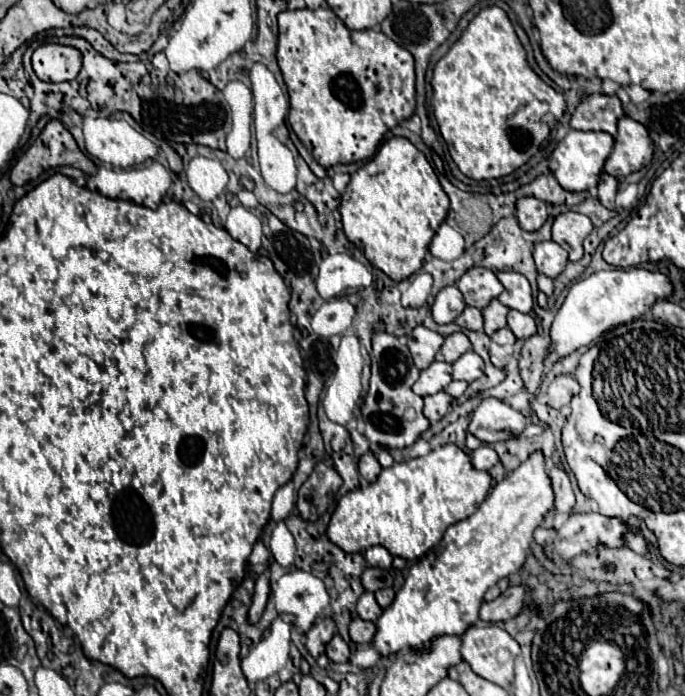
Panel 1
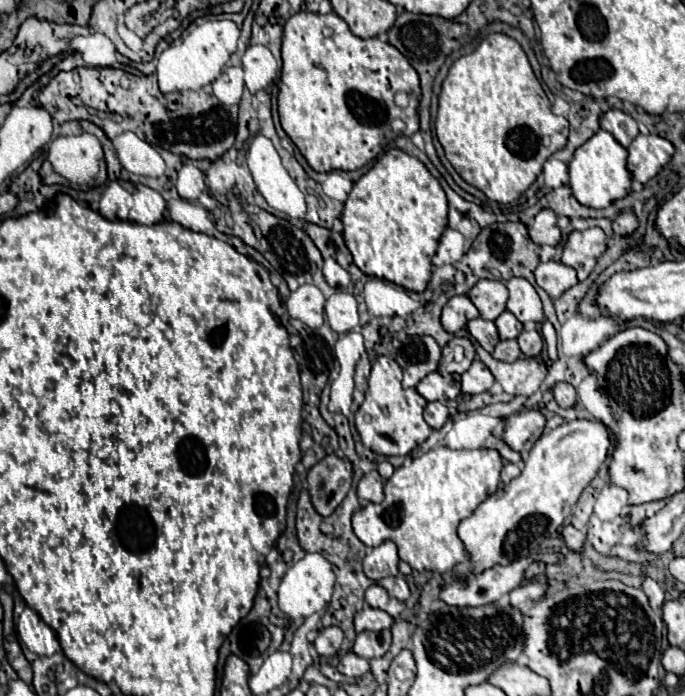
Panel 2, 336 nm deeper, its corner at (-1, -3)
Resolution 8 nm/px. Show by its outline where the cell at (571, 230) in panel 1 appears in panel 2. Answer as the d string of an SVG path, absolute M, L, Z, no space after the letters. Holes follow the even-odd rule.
M600 228L572 232L564 246L562 262L578 272L578 280L586 280L594 270L596 260L606 252L606 234Z

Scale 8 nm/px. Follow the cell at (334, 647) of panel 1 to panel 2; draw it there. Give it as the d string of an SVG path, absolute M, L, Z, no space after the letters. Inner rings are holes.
M348 652L340 658L340 664L338 664L338 670L344 674L344 676L352 676L352 678L362 678L368 670L370 670L370 664L366 658L360 658L356 656L354 652Z

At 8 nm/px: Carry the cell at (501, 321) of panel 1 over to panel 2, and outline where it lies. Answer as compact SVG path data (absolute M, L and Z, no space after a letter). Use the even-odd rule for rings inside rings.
M502 312L498 318L496 318L496 328L500 332L500 338L506 340L506 338L518 338L518 334L524 330L522 322L516 320L516 316L512 312Z

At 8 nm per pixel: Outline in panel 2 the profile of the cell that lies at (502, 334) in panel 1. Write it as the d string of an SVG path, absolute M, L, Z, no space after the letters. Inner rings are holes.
M500 340L496 350L492 352L492 356L502 362L514 362L522 356L522 352L520 352L520 346L516 340Z

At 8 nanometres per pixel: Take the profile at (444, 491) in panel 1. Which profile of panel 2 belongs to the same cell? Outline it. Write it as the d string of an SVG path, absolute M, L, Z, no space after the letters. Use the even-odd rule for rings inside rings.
M440 446L428 450L408 466L394 470L392 478L384 484L384 500L358 510L352 516L352 528L366 546L380 546L392 540L398 546L400 560L408 562L412 570L448 572L468 558L456 534L458 524L496 492L502 466L504 458L490 448L452 450Z

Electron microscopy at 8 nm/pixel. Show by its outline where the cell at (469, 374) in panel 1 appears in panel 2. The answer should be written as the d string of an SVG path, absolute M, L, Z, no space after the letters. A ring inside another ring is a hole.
M478 358L472 362L470 370L462 374L462 392L468 392L468 394L488 392L492 384L494 384L492 372L488 372L488 368Z

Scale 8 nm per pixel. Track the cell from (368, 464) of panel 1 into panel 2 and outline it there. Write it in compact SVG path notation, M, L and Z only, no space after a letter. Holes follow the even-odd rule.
M376 470L370 472L370 474L364 474L362 480L358 482L358 488L356 488L358 498L366 500L366 502L380 502L384 498L382 486L384 486L382 478L380 478L380 474Z

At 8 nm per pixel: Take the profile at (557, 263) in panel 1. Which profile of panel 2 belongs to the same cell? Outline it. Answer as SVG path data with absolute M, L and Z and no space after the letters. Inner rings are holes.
M542 262L536 268L536 284L548 292L548 296L552 296L554 300L560 298L568 288L572 288L578 278L576 278L576 270L564 266L562 262Z

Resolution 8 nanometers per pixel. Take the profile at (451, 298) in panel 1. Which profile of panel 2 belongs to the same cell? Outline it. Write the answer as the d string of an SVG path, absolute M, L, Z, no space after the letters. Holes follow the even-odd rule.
M454 296L442 308L442 326L446 332L456 334L458 330L466 328L466 324L472 318L478 318L478 316L480 314L468 296Z

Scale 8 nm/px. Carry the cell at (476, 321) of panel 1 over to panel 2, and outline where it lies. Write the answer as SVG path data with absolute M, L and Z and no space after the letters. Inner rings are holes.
M476 318L476 320L470 320L466 328L468 328L468 332L478 340L478 344L480 344L486 352L492 352L494 346L500 342L498 330L496 330L494 322L490 322L490 320Z

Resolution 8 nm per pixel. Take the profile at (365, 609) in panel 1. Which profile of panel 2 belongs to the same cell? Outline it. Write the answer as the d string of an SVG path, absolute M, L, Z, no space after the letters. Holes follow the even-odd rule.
M364 606L362 612L356 614L354 624L356 624L356 632L380 632L380 630L388 630L392 626L392 616L388 616L384 610L372 608L372 606Z

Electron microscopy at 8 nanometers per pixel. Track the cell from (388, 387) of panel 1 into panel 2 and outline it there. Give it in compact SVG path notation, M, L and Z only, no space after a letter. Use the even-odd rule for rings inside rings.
M380 356L368 378L368 392L362 406L356 412L356 430L372 452L382 456L406 456L414 448L418 448L432 432L432 428L424 422L422 412L426 400L416 392L416 388L402 388L402 370L396 360Z

